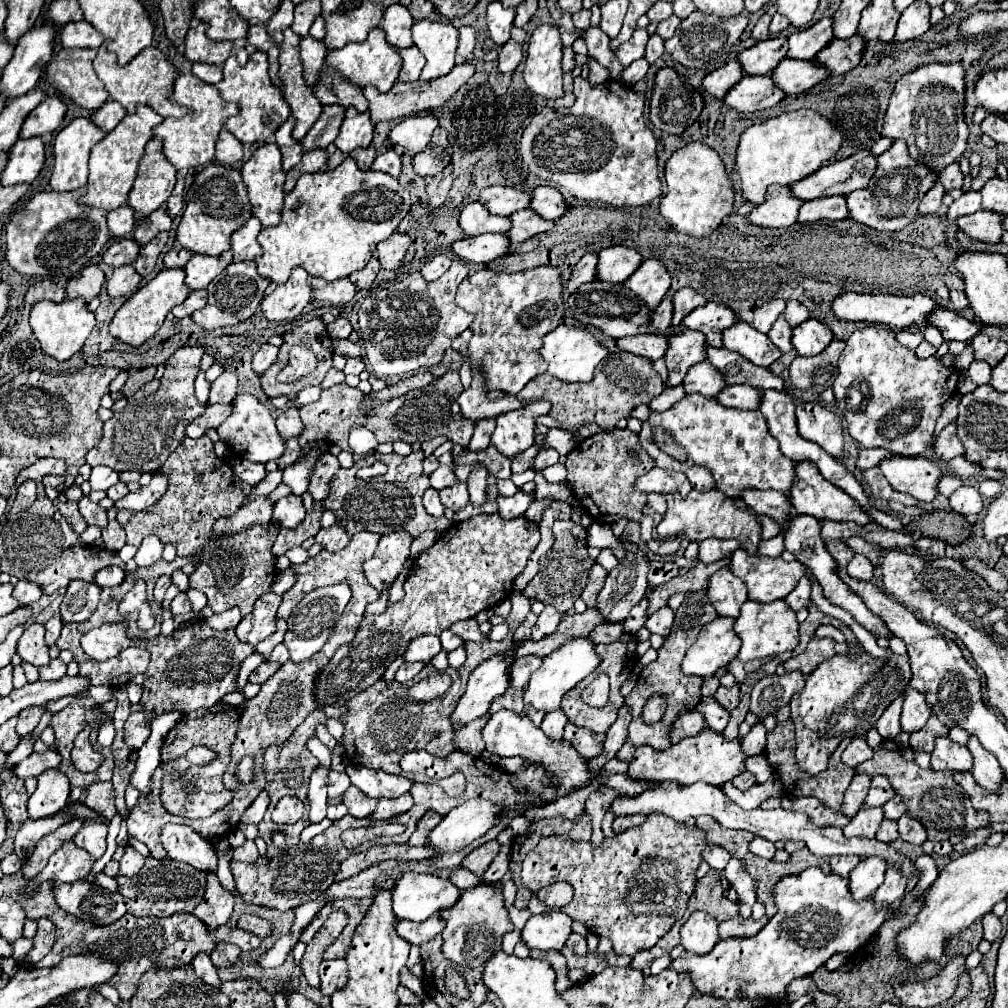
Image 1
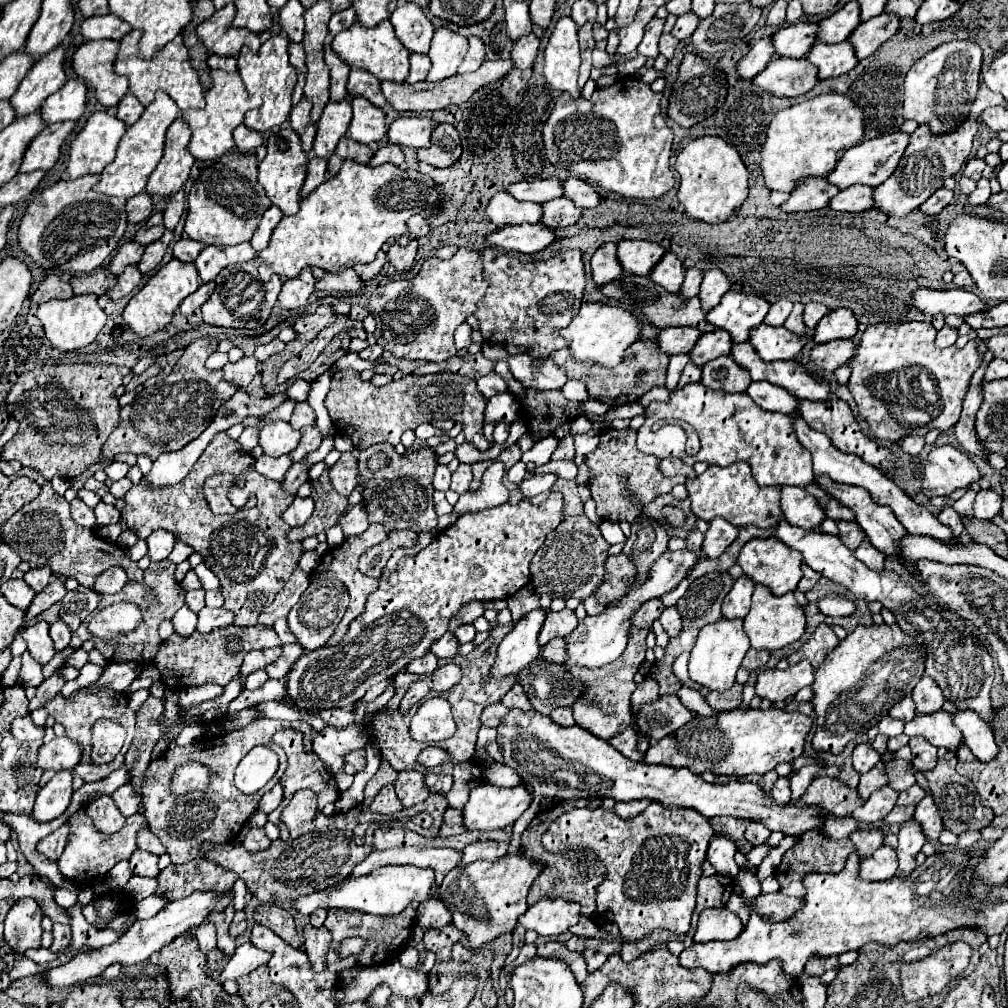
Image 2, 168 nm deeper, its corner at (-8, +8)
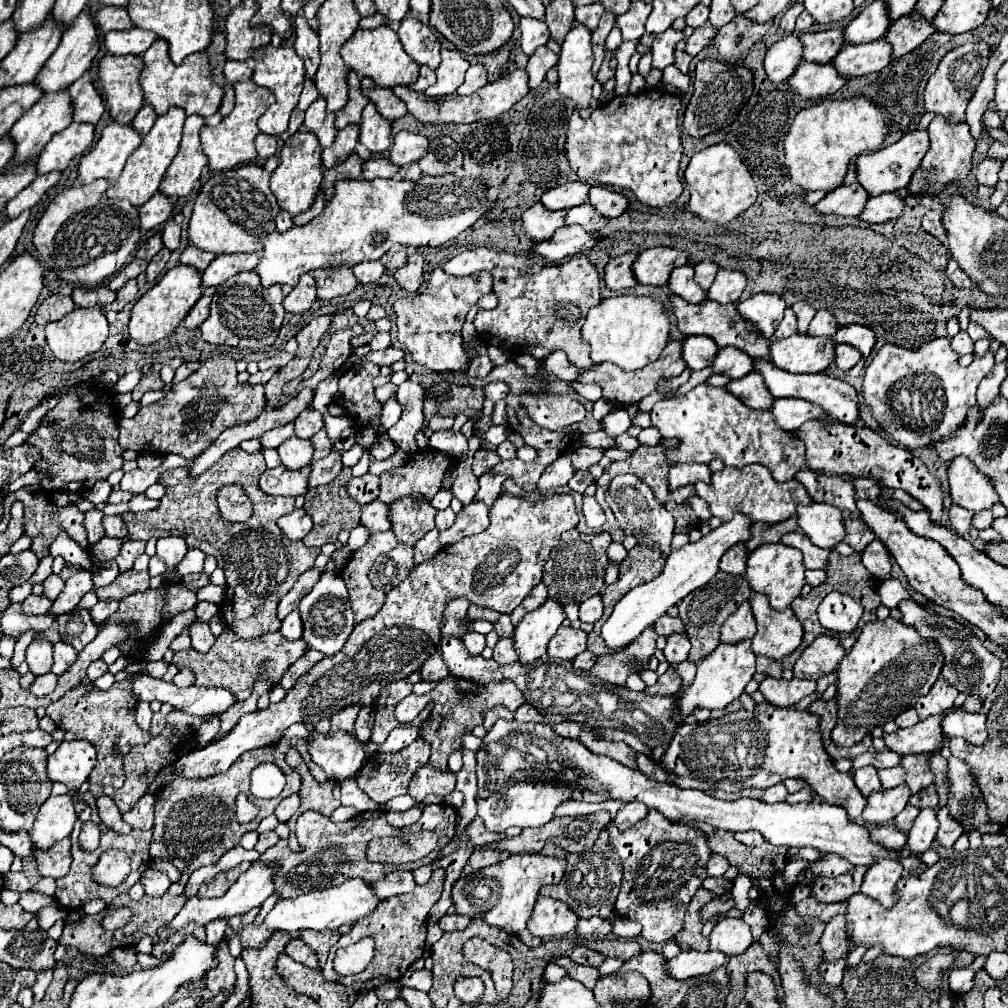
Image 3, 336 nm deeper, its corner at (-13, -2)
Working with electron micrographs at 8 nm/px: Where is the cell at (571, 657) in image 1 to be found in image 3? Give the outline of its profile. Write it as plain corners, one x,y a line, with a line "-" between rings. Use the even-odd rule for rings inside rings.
736,514
730,522
722,522
708,536
704,536
700,542
686,544
680,550
672,550
672,554
666,558
664,570
654,580
632,588
614,606
610,618
602,626
602,638
604,638
606,648
614,650
614,652
620,648
626,648
650,624
654,624
660,616
664,616
670,606
678,604
692,590
708,584
714,578
714,574
718,572
718,560
722,558
724,550
728,550
730,546
734,546
738,542
746,542
746,538
750,538
750,524
752,522
746,522
746,518
742,518
742,514

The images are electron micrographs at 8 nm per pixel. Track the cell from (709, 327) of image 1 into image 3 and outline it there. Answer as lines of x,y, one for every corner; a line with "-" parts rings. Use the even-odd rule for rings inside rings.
756,294
744,302
738,302
736,308
744,322
758,328
762,338
770,340
782,320
786,302
776,294

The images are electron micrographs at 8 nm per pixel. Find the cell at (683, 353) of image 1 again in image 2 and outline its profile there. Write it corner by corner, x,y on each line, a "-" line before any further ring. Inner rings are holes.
717,330
717,332
707,332
701,336
701,340
695,344
695,348
691,350
689,358
693,364
703,366
719,356
729,356
731,354
731,346
733,340
729,336
729,332
725,330

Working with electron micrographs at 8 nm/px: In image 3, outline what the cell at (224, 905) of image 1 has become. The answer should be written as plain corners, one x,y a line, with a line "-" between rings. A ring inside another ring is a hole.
222,940
216,950
216,966
206,974
206,986
218,994
220,990
234,990
234,956
228,950
228,942

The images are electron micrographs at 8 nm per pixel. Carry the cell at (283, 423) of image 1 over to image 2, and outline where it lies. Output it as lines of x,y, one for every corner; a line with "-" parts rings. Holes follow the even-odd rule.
299,402
295,404
295,410
293,410
293,416
291,416
291,422
289,422
295,430
301,430
303,426
309,426
309,424
315,424
315,412
313,408
307,404
307,402

